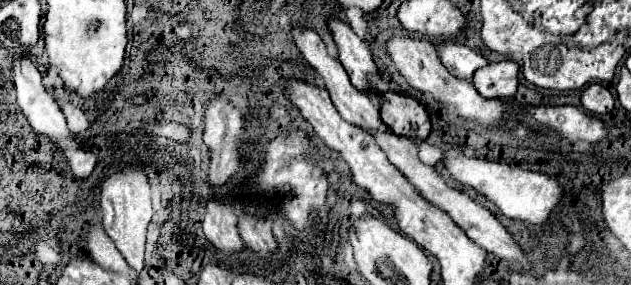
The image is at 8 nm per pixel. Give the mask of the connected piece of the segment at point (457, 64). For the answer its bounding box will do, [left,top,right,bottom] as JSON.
[436,40,488,80]

